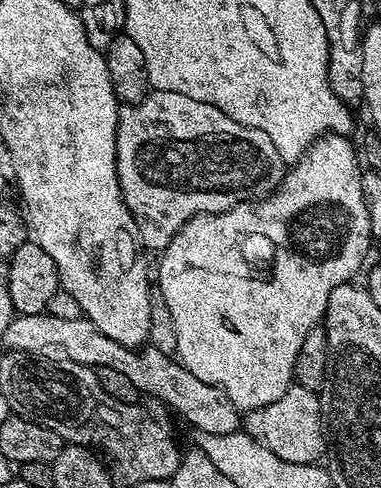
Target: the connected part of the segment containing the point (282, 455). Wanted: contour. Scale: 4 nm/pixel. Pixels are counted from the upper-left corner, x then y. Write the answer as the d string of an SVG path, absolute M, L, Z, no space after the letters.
M290 385L279 400L271 400L261 410L256 411L251 433L257 441L271 448L279 460L287 460L291 464L307 464L312 466L320 463L321 453L327 450L327 435L323 425L321 399L318 391L308 390L302 386Z

